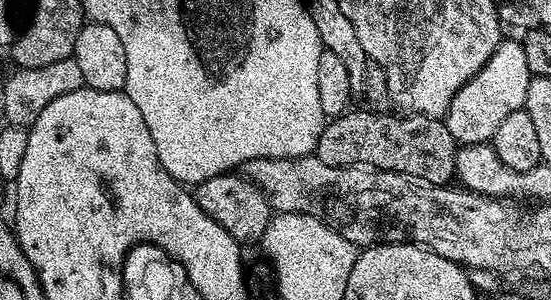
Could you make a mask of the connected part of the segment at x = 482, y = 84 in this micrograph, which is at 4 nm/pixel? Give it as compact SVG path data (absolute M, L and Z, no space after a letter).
M504 40L499 43L499 47L489 56L489 60L468 82L461 87L453 96L445 115L445 121L453 140L459 146L468 146L469 144L490 143L491 138L497 132L497 128L512 112L523 109L525 96L529 92L529 84L533 75L529 72L529 64L525 64L525 52L523 51L522 41Z

